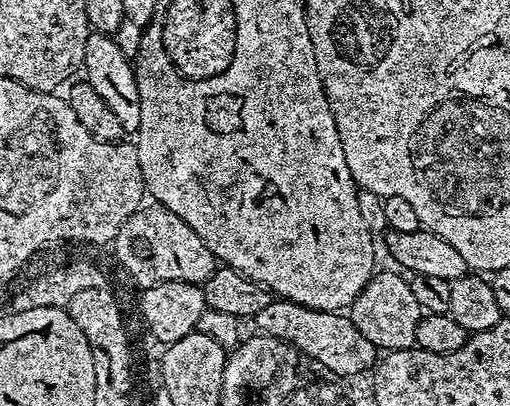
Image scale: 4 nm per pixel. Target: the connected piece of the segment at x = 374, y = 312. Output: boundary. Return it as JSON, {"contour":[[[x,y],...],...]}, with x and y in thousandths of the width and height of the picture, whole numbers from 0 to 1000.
{"contour":[[[741,670],[718,697],[716,714],[688,754],[696,805],[704,805],[704,815],[712,815],[712,825],[720,825],[720,835],[727,835],[727,845],[747,865],[812,857],[818,808],[829,778],[822,736],[814,736],[814,717],[806,717],[802,692],[784,670],[778,672]]]}

